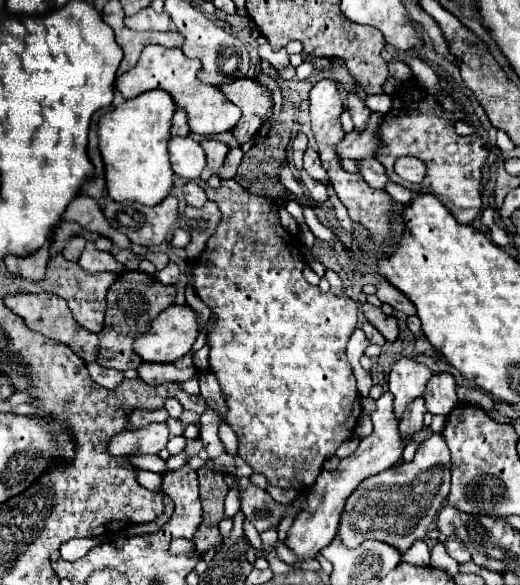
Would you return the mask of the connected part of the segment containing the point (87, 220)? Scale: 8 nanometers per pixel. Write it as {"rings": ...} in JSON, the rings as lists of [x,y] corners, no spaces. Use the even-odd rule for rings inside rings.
{"rings":[[[78,193],[78,195],[70,201],[70,205],[66,207],[66,211],[64,211],[64,215],[62,215],[62,221],[74,221],[74,223],[78,223],[82,229],[88,229],[88,231],[92,231],[92,233],[106,235],[106,237],[110,237],[112,243],[114,243],[116,247],[120,247],[120,249],[128,249],[128,247],[132,245],[124,235],[120,235],[120,233],[116,233],[116,231],[110,231],[110,229],[106,227],[108,223],[106,223],[106,217],[102,215],[102,209],[100,209],[98,201],[92,199],[92,197],[88,197],[88,195]]]}

